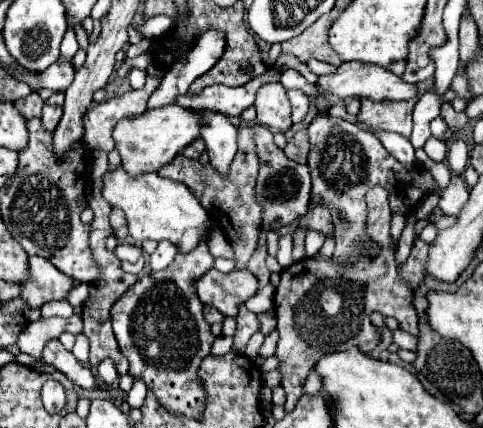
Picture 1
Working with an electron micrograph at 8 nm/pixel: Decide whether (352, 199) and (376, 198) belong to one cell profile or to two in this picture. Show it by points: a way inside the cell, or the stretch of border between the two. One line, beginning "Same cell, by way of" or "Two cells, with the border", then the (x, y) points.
Two cells, with the border (367, 244), (368, 237), (366, 237), (365, 232), (367, 205), (364, 199), (366, 191), (376, 185), (384, 186), (388, 192), (391, 210)

